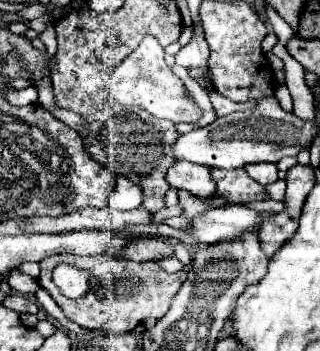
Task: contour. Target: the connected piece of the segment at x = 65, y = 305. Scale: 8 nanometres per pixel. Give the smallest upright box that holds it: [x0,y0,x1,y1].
[38,254,188,334]

